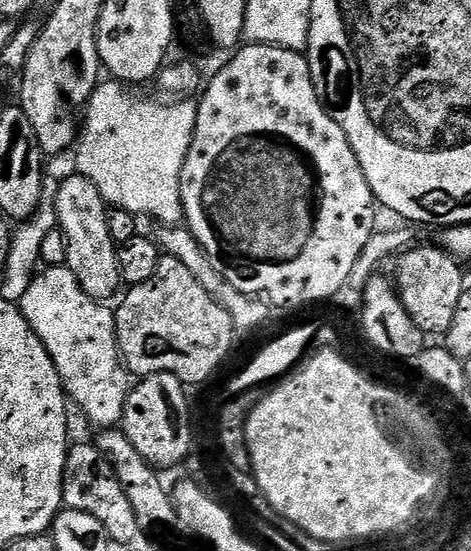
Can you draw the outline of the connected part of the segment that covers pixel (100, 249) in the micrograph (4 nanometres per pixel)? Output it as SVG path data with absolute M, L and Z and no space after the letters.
M72 175L62 184L60 181L55 188L57 222L63 233L67 266L75 274L79 286L83 286L88 296L102 302L109 302L112 301L112 296L116 297L123 288L117 261L118 245L113 243L109 233L110 213L97 187L86 176Z

